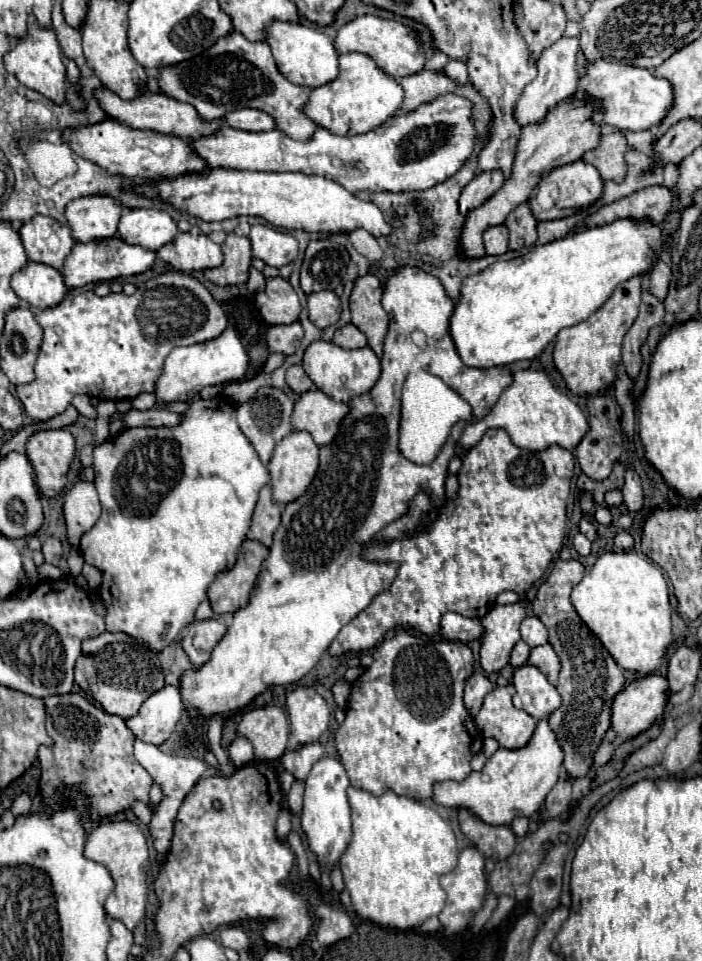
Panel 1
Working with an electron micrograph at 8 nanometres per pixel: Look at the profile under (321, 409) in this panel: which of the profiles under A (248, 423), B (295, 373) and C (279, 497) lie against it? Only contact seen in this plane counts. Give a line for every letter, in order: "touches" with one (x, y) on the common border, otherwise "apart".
A: touches (291, 414)
B: touches (304, 393)
C: touches (310, 436)

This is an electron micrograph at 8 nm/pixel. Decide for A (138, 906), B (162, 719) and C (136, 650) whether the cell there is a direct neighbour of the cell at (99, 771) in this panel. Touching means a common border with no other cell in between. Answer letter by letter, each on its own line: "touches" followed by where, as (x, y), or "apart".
A: touches (106, 819)
B: touches (130, 729)
C: touches (108, 712)

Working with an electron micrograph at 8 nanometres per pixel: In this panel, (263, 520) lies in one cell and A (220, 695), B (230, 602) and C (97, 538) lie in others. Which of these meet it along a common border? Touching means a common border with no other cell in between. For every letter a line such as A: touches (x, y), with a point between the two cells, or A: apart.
A: touches (277, 528)
B: touches (258, 541)
C: touches (253, 510)

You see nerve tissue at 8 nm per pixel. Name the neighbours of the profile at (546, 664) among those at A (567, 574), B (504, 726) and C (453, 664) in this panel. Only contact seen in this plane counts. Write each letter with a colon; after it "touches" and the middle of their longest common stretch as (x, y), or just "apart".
A: touches (558, 658)
B: apart
C: apart

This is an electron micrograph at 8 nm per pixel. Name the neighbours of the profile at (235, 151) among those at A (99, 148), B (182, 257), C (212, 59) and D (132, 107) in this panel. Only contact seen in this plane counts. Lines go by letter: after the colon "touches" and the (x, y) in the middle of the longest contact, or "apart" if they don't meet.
A: touches (197, 154)
B: apart
C: touches (295, 138)
D: touches (207, 134)

